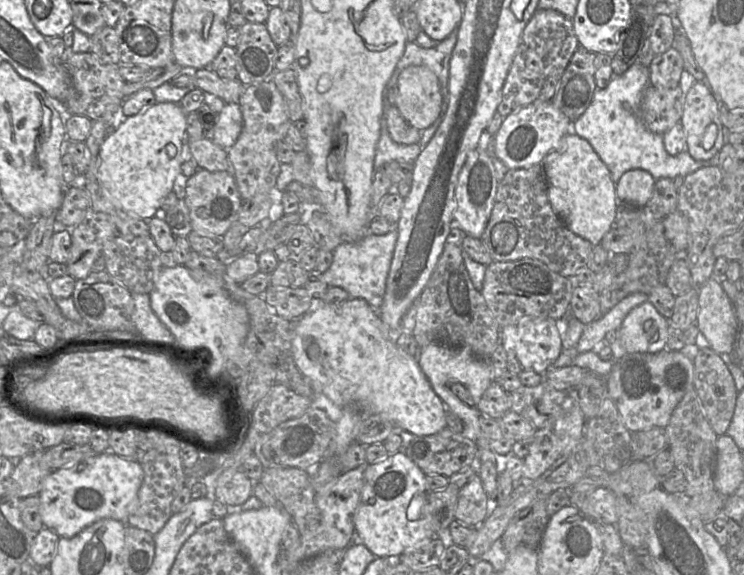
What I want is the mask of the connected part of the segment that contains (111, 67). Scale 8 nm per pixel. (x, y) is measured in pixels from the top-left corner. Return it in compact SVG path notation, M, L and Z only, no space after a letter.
M65 49L62 62L68 76L66 98L61 101L67 115L82 115L93 122L104 112L114 113L122 108L124 81L119 73L119 64L104 64L91 52L75 53Z

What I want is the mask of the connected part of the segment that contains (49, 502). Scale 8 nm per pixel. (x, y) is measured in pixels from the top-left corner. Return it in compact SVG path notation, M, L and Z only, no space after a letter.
M111 451L94 454L71 468L53 471L43 479L38 493L43 524L59 538L72 538L103 519L118 520L127 525L131 505L143 479L144 472L137 459L125 459Z

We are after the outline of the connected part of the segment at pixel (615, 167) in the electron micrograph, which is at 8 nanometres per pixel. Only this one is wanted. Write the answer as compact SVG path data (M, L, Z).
M640 62L635 63L621 76L615 76L609 85L604 89L596 89L593 100L583 115L573 123L575 134L587 140L601 160L608 167L611 178L615 184L620 180L621 176L628 170L642 169L649 172L653 178L670 178L677 176L685 177L686 175L710 165L717 165L716 158L714 160L697 161L693 159L685 150L677 155L670 155L665 150L662 135L653 133L644 124L641 117L641 101L644 91L651 86L650 70Z

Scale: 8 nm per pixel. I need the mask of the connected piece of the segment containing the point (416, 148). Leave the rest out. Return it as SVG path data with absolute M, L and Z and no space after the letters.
M383 101L383 115L380 120L380 137L374 158L374 173L391 161L414 164L422 150L419 143L403 145L397 144L391 139L386 125L386 109L388 106L389 104L386 102L384 107Z

